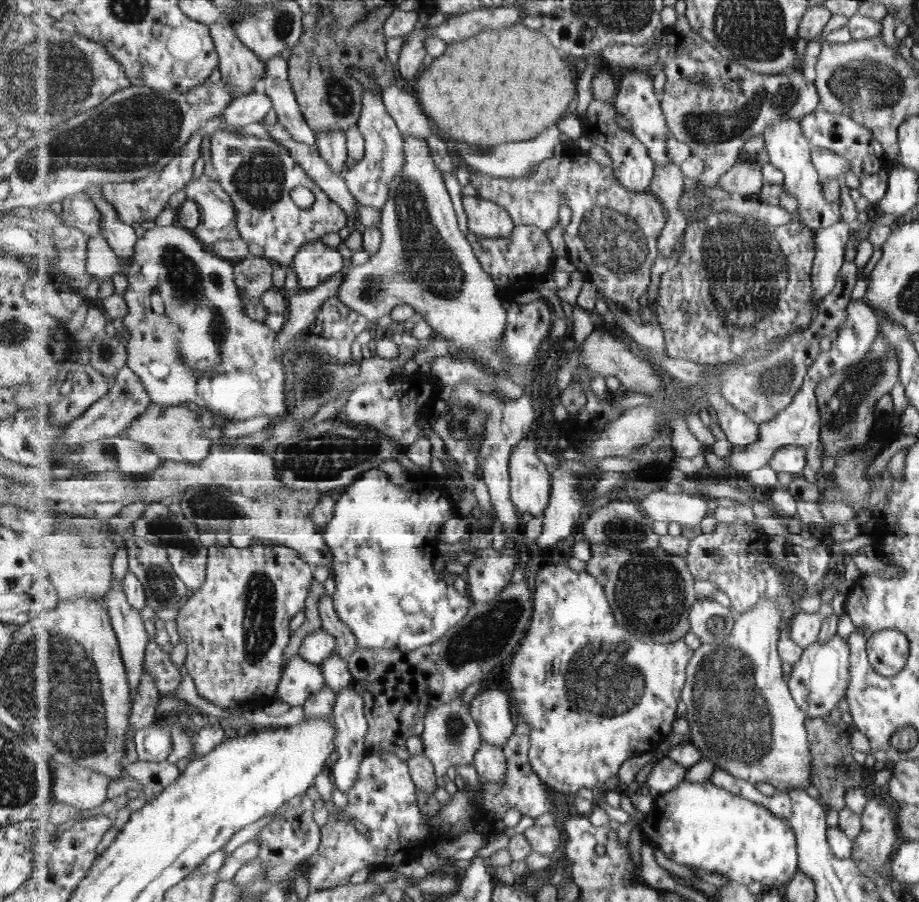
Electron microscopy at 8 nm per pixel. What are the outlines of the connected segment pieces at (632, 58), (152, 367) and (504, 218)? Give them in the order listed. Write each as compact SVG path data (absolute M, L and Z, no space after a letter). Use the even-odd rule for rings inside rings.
M686 13L679 14L673 26L663 29L658 46L650 48L650 43L645 45L626 45L613 43L605 47L602 60L605 66L616 71L639 71L647 73L653 64L663 65L667 75L666 86L662 101L662 109L671 127L671 132L681 142L687 143L693 149L693 155L704 163L704 172L699 176L701 186L720 186L719 182L723 174L727 174L737 162L741 148L753 136L764 134L769 125L789 118L801 118L817 110L822 104L819 89L814 81L807 80L807 76L801 71L793 71L779 74L756 73L739 64L737 61L724 57L720 49L715 48L709 41L700 35L691 24ZM697 75L703 75L703 81L709 81L706 88L697 86L693 79Z
M153 224L146 226L146 232L142 238L138 239L135 254L132 264L127 267L123 263L118 254L115 254L113 248L107 243L107 240L102 236L90 238L88 249L88 272L96 278L101 278L101 283L112 282L112 276L118 274L121 270L129 274L129 290L125 292L125 300L129 306L129 314L124 317L124 324L130 333L128 340L128 365L133 372L140 376L144 382L145 388L148 389L149 395L152 396L153 402L165 406L183 406L183 404L196 404L201 410L209 410L209 412L217 412L223 414L230 420L251 420L251 418L259 418L259 416L267 416L271 420L279 416L285 416L289 412L289 405L285 404L285 387L289 386L289 381L292 379L285 376L285 360L283 364L283 356L280 350L276 348L279 333L273 332L273 328L266 322L259 320L251 320L245 314L244 302L240 298L239 287L236 284L235 263L216 256L213 250L205 250L199 239L192 232L187 232L187 229L182 229L177 224L174 226L157 226Z
M481 196L462 197L468 229L486 238L506 238L515 228L509 212L495 202Z

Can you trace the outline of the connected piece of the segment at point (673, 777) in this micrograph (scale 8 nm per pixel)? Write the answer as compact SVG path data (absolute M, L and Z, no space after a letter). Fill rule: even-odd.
M667 754L662 755L647 775L649 793L655 798L663 792L671 792L685 780L687 771L689 769L673 761Z

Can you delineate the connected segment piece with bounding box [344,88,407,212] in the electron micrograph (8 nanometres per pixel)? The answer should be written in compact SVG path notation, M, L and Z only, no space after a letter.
M364 89L364 107L358 125L365 137L365 156L344 174L344 178L361 205L382 212L389 201L391 183L403 172L407 162L404 135L377 90Z

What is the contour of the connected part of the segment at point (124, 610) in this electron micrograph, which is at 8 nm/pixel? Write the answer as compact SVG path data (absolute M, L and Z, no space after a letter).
M113 579L112 588L106 596L107 609L111 615L113 629L119 639L122 657L127 668L129 687L131 688L130 702L134 704L135 694L140 688L145 674L145 650L149 644L149 636L143 624L139 610L129 604L124 592L123 582Z

